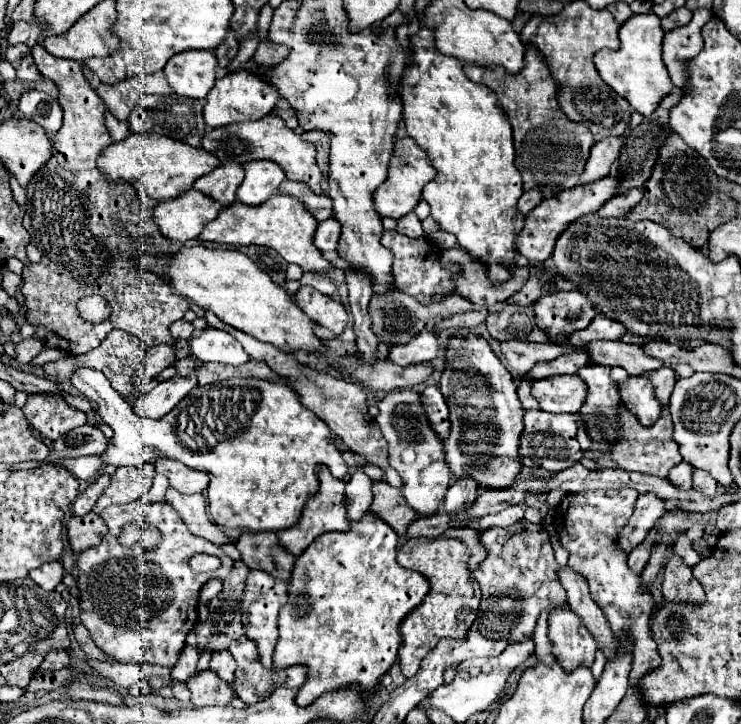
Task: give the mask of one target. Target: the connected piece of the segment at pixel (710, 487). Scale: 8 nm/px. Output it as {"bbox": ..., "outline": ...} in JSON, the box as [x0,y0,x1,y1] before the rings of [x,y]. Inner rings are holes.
{"bbox":[693,471,717,497],"outline":[[[695,471],[693,473],[693,489],[703,493],[705,497],[715,497],[717,493],[717,483],[715,479],[711,479],[711,475],[707,475],[705,471]]]}

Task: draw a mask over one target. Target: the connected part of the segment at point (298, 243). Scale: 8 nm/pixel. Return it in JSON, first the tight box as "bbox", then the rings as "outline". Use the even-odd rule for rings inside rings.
{"bbox":[197,193,331,273],"outline":[[[277,193],[259,207],[247,207],[247,205],[243,205],[243,203],[239,205],[235,201],[231,207],[219,211],[219,215],[211,223],[207,223],[207,227],[203,227],[203,231],[199,233],[197,239],[203,243],[231,245],[235,249],[249,247],[249,245],[271,247],[287,263],[295,263],[303,271],[323,273],[325,269],[331,267],[331,263],[325,261],[321,251],[317,251],[317,247],[313,247],[313,243],[311,243],[311,235],[315,235],[315,227],[317,227],[317,221],[311,219],[311,215],[307,215],[307,211],[303,211],[301,203],[295,203],[295,199],[291,199],[291,195]]]}

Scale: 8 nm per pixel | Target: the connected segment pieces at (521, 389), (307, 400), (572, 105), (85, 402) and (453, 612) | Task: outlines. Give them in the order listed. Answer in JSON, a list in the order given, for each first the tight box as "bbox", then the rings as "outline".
[{"bbox":[517,377,539,411],"outline":[[[521,377],[519,387],[517,387],[517,395],[519,395],[525,411],[529,411],[529,409],[539,409],[539,403],[535,403],[535,399],[533,399],[533,395],[531,395],[529,389],[531,389],[531,381],[527,381],[527,379]]]},{"bbox":[203,311,403,487],"outline":[[[205,311],[203,315],[207,319],[207,325],[209,327],[217,327],[221,331],[227,331],[231,333],[245,349],[245,353],[251,357],[251,359],[257,359],[257,361],[265,361],[273,373],[277,373],[279,377],[283,377],[289,387],[299,395],[299,401],[303,407],[307,407],[309,411],[313,411],[321,421],[325,421],[331,429],[333,435],[337,435],[353,453],[365,457],[369,463],[375,463],[379,465],[383,471],[385,471],[385,479],[387,483],[391,483],[393,487],[399,487],[403,485],[403,481],[399,479],[399,473],[387,463],[387,441],[383,439],[381,431],[379,431],[379,425],[375,423],[373,417],[369,417],[369,407],[367,407],[367,391],[363,385],[359,383],[353,383],[353,381],[345,381],[345,379],[335,379],[327,373],[319,373],[319,371],[313,371],[309,369],[307,365],[301,365],[293,355],[287,355],[283,351],[279,351],[277,347],[271,347],[269,343],[259,343],[257,339],[251,339],[247,333],[239,331],[239,329],[233,329],[231,325],[223,323],[215,313],[211,311]]]},{"bbox":[521,1,631,141],"outline":[[[585,1],[567,3],[565,9],[555,17],[533,17],[521,31],[521,41],[539,49],[543,61],[551,69],[557,83],[557,101],[563,113],[585,125],[595,141],[607,137],[619,137],[627,131],[631,119],[631,105],[617,95],[597,73],[593,65],[593,55],[601,49],[619,49],[619,23],[615,17],[603,9],[595,11]]]},{"bbox":[63,392,94,413],"outline":[[[64,392],[63,398],[69,405],[71,405],[76,409],[79,409],[85,413],[94,412],[91,402],[83,396],[76,396],[76,395],[72,395],[67,392]]]},{"bbox":[397,539,485,677],"outline":[[[409,539],[397,555],[397,563],[405,569],[415,569],[429,581],[429,593],[425,595],[423,603],[407,615],[407,621],[401,623],[401,635],[403,635],[403,647],[399,649],[399,667],[405,677],[413,677],[419,669],[421,659],[437,645],[439,639],[451,637],[451,639],[465,639],[467,631],[471,629],[477,611],[479,611],[479,599],[481,591],[477,583],[473,581],[475,567],[485,559],[485,549],[481,543],[475,547],[465,547],[457,539]]]}]

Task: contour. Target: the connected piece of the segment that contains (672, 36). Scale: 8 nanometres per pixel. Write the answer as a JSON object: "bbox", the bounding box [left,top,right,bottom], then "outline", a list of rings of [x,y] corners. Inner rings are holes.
{"bbox":[663,9,713,87],"outline":[[[697,9],[693,13],[693,19],[683,25],[681,29],[667,31],[663,39],[663,63],[669,71],[669,77],[675,87],[683,87],[689,79],[689,73],[685,69],[687,61],[699,55],[703,47],[701,29],[703,25],[713,17],[711,9]]]}

